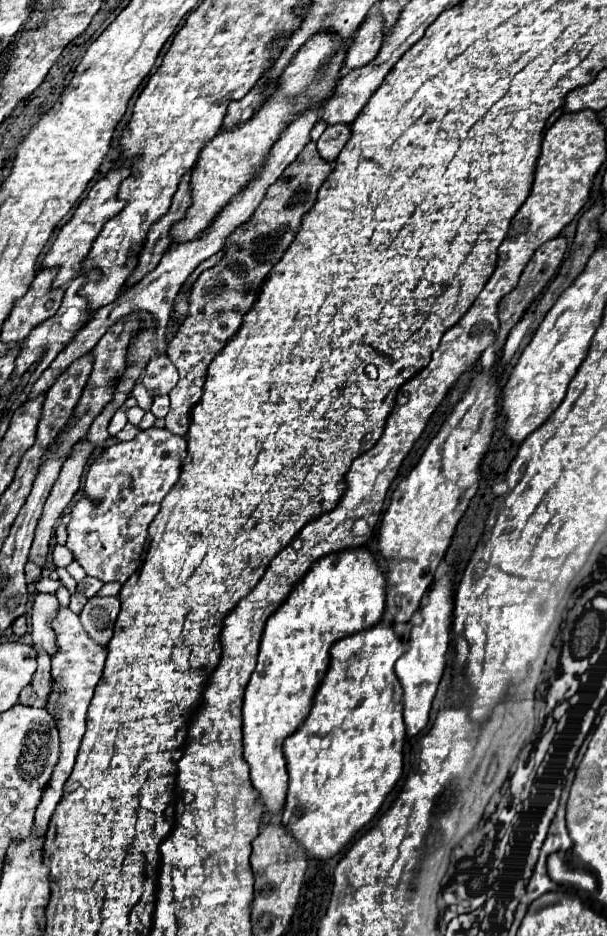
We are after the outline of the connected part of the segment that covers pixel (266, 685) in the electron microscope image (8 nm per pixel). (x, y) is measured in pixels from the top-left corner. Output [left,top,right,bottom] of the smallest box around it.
[243,548,385,822]

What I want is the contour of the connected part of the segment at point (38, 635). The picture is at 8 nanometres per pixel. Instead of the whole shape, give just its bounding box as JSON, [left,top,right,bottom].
[31,594,57,656]

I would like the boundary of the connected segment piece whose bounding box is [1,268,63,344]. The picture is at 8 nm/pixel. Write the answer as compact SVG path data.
M41 268L27 294L15 302L1 330L1 340L5 344L23 342L37 324L55 316L63 298L63 288L53 288L57 270L59 268Z

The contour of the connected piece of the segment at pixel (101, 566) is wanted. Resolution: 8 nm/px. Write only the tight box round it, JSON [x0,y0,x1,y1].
[67,428,187,584]

